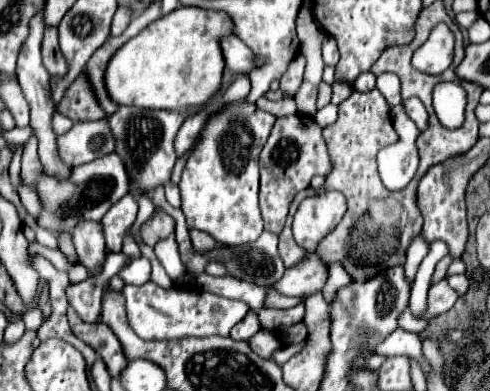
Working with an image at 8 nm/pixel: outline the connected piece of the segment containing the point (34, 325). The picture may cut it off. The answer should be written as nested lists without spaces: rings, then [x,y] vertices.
[[[31,309],[31,311],[27,311],[23,315],[23,323],[25,323],[27,329],[39,329],[41,321],[43,321],[43,317],[41,317],[41,311],[39,309]]]

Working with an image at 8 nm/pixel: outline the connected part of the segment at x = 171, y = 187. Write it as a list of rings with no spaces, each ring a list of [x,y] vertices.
[[[168,182],[164,188],[165,196],[169,204],[173,205],[173,207],[181,207],[181,196],[178,186]]]

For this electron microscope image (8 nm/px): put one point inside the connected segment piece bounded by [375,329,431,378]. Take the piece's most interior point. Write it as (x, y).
(401, 342)

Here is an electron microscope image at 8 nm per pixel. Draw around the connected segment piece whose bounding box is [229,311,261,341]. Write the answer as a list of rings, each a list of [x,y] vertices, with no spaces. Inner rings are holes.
[[[249,311],[247,317],[245,317],[239,325],[235,325],[235,329],[231,329],[229,337],[231,337],[233,341],[249,341],[259,329],[261,329],[261,325],[259,325],[257,313],[255,313],[255,311]]]

